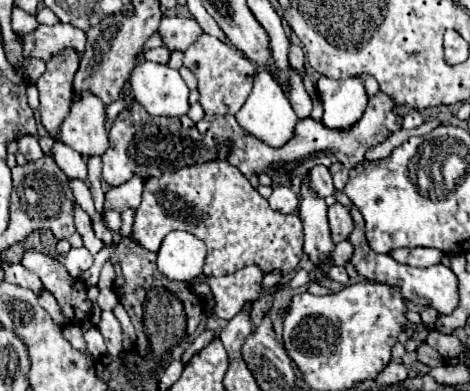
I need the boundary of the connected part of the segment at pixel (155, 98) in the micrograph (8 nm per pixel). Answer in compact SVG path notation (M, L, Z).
M140 60L128 78L134 100L152 116L184 116L188 112L188 86L178 70Z

